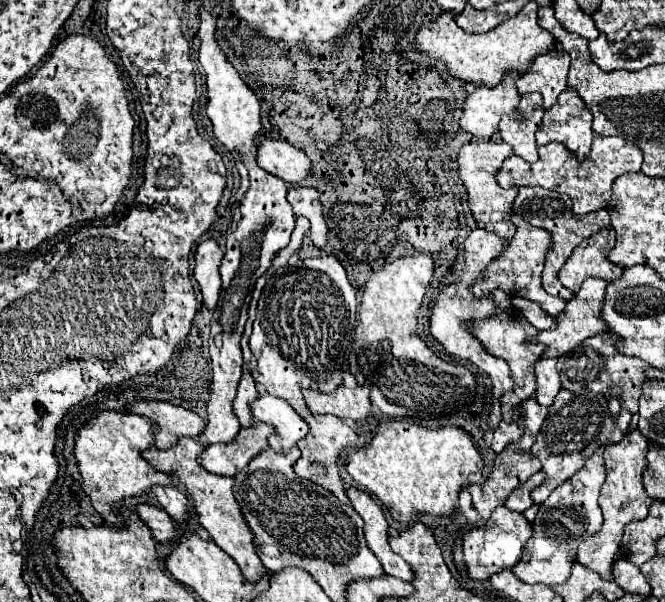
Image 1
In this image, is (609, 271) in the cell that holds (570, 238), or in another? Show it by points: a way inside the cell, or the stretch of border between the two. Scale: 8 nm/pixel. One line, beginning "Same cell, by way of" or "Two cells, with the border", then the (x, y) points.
Two cells, with the border (575, 293), (567, 289), (560, 282), (558, 272), (566, 264), (566, 260), (570, 259), (571, 253), (574, 252), (576, 246), (582, 240), (611, 225)

